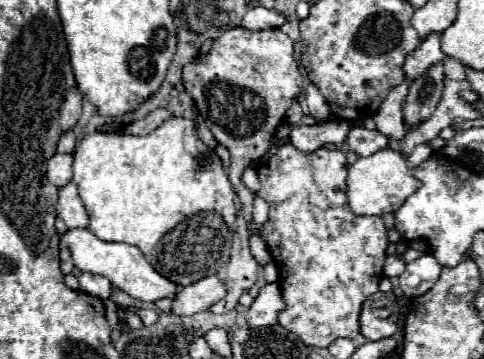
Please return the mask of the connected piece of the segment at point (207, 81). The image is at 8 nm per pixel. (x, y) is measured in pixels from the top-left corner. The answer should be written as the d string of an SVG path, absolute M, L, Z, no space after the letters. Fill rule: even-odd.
M246 27L230 29L212 43L212 49L208 51L208 55L184 67L184 89L196 101L198 111L206 119L206 125L210 127L216 141L220 141L230 151L230 157L232 157L230 183L242 201L242 215L248 225L252 223L254 193L240 181L242 171L254 159L260 159L268 153L272 145L272 137L278 125L284 121L292 99L302 93L302 85L304 85L304 77L300 75L300 69L298 69L294 43L282 29L262 29L262 31L250 31Z

